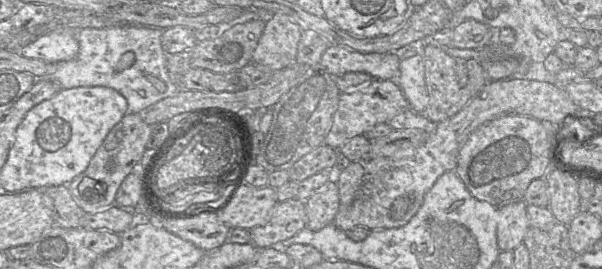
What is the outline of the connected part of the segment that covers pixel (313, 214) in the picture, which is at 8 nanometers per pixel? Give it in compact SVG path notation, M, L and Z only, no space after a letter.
M335 176L304 202L306 228L318 231L333 223L340 209L339 191Z

